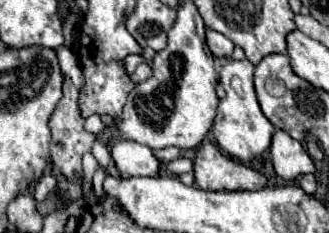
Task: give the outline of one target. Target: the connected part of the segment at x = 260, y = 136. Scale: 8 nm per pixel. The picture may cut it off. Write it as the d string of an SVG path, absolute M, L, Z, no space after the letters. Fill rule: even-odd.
M215 59L215 69L221 77L221 83L227 91L227 97L223 101L219 101L219 111L217 111L217 117L215 117L215 123L213 123L213 135L219 143L219 147L223 151L227 151L231 157L239 159L239 161L249 161L253 157L259 157L263 151L269 149L275 127L263 115L263 111L257 103L257 95L255 95L255 87L253 87L255 65L249 63L249 59L243 59L243 61ZM233 79L241 81L239 91L233 87Z

